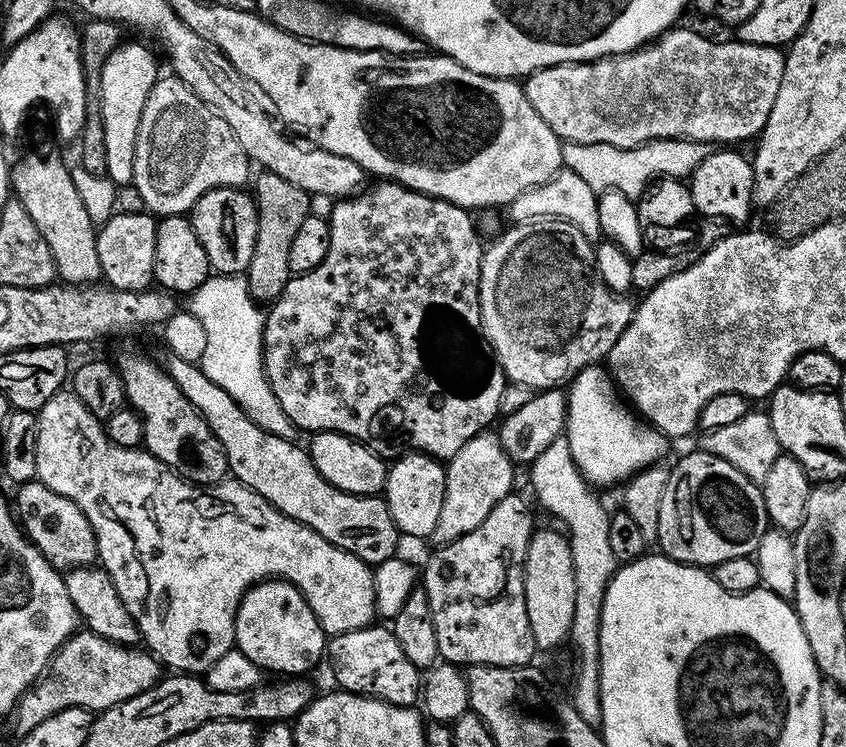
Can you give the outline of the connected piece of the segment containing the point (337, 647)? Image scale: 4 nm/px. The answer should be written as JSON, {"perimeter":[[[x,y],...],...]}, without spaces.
{"perimeter":[[[376,627],[359,628],[331,637],[326,644],[326,664],[332,667],[333,678],[345,692],[373,696],[375,700],[385,700],[403,708],[413,707],[422,696],[421,669],[406,658],[391,630]]]}

